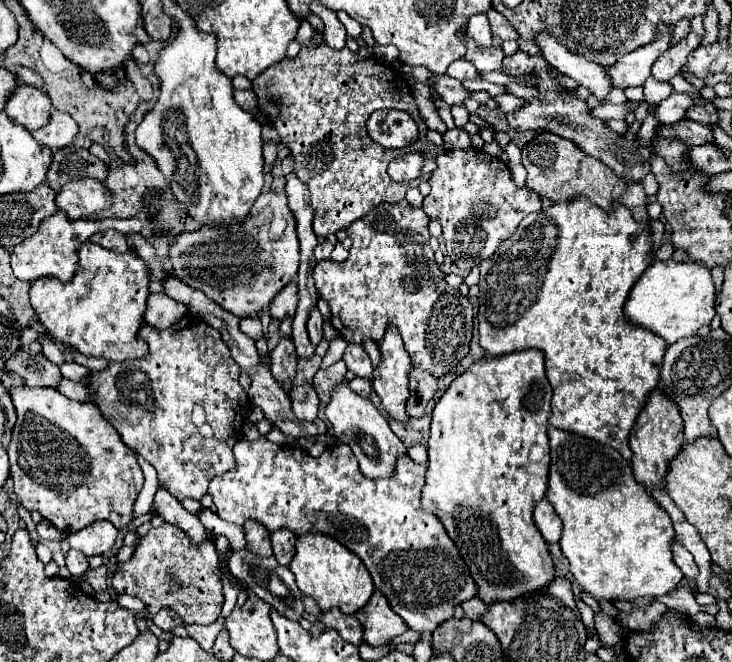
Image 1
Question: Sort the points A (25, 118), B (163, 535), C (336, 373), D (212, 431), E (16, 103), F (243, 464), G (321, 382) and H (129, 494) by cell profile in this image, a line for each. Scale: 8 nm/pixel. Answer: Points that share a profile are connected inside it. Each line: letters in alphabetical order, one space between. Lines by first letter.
A E
B
C G
D
F
H

